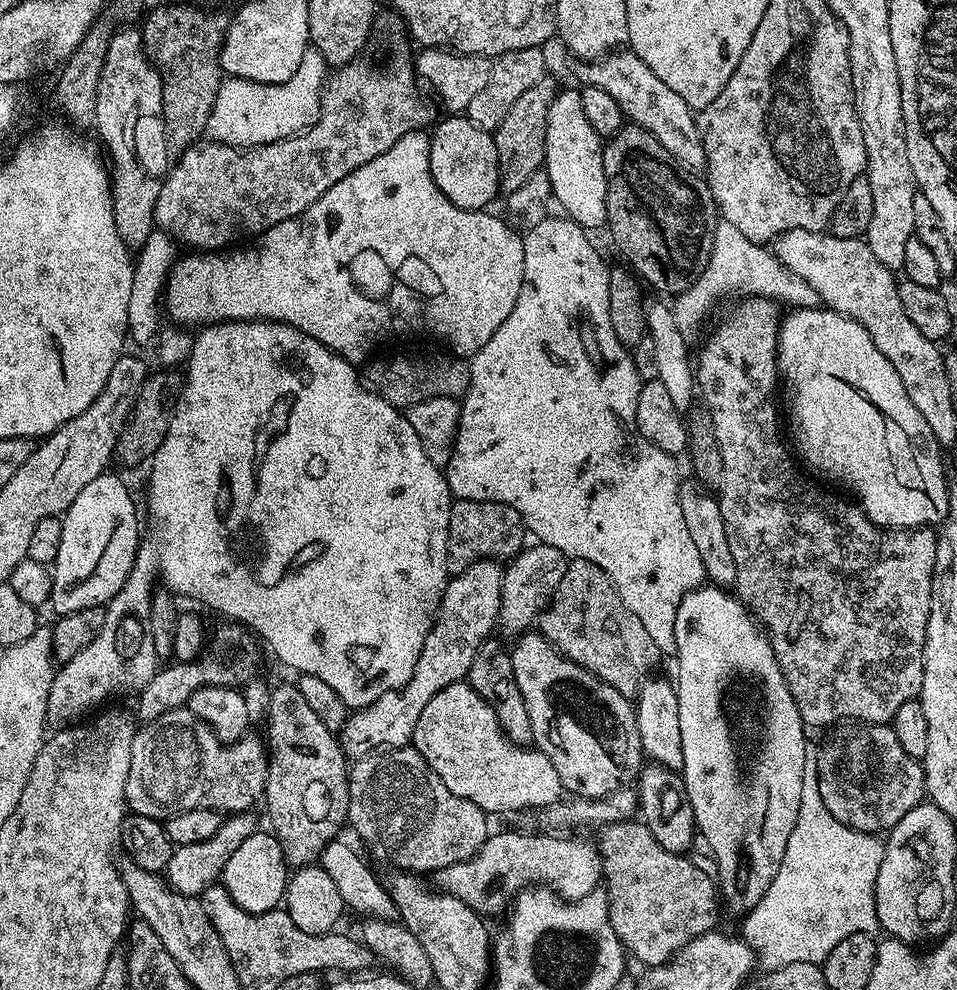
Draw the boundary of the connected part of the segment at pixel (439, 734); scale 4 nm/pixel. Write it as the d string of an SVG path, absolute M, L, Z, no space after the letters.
M467 682L451 684L446 690L438 690L434 698L430 698L422 714L418 717L418 726L414 726L411 747L426 758L426 762L446 782L450 794L458 794L458 798L466 798L466 802L474 802L485 814L492 814L495 808L532 808L539 810L549 804L558 802L564 795L564 787L558 778L558 770L554 770L554 762L546 758L532 746L517 746L506 738L506 734L498 726L498 718L482 698Z

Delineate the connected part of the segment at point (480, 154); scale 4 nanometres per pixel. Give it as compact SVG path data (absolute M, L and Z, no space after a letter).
M448 114L443 118L430 132L430 174L454 206L475 212L487 209L488 203L501 191L493 133L474 126L464 114Z

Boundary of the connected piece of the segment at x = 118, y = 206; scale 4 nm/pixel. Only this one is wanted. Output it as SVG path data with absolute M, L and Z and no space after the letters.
M124 26L112 34L98 82L94 132L100 135L99 143L102 148L104 143L106 156L108 151L114 226L118 226L118 238L122 238L129 250L138 250L154 231L154 206L170 159L166 151L168 135L164 133L160 72L144 53L144 39L135 27Z

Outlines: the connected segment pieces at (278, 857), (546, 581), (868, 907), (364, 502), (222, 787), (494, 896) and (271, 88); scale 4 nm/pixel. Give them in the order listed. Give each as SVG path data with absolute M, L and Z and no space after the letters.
M257 830L234 850L221 876L222 886L230 894L231 900L252 915L275 911L281 905L290 875L281 844L275 835L265 836L263 832Z
M536 542L525 547L507 561L502 578L502 602L500 603L499 631L504 631L509 638L524 635L539 621L541 612L548 607L549 600L558 590L558 582L562 582L562 574L566 574L570 560L562 554L562 550L554 550L554 546Z
M808 750L804 755L804 769L802 770L802 802L798 805L798 822L794 822L794 830L790 834L790 842L786 842L786 854L782 854L782 866L778 866L778 874L774 874L774 882L766 890L766 894L750 911L743 913L744 925L738 929L739 935L756 955L756 962L761 973L773 972L782 966L790 966L790 962L810 962L823 965L824 959L842 942L842 938L850 938L850 934L867 932L876 934L881 931L876 913L876 883L878 882L878 866L882 866L882 854L884 853L884 840L879 835L870 832L859 832L842 822L838 822L826 810L822 802L822 794L818 794L818 778L816 777L816 753Z
M226 320L213 322L197 332L200 333L195 333L186 361L188 376L186 372L182 399L171 409L166 438L162 438L162 446L158 446L150 461L148 516L152 519L152 529L148 537L145 535L139 541L136 560L125 585L106 605L106 622L102 622L98 638L55 669L48 704L49 729L73 727L81 718L99 709L103 700L120 696L123 692L139 694L150 678L154 678L158 671L158 657L154 650L154 638L150 634L150 610L152 593L157 587L156 575L164 579L163 587L177 597L189 596L200 604L209 604L224 618L244 625L259 637L267 651L269 648L296 674L322 678L322 682L327 682L350 710L370 706L382 698L382 694L410 682L418 654L422 654L426 634L430 634L436 611L440 609L450 579L448 531L454 497L443 471L426 458L426 450L422 450L422 442L418 442L418 434L414 434L414 426L410 426L407 415L365 386L361 373L349 360L344 360L337 352L322 346L322 342L310 338L310 334L279 320Z
M172 708L156 720L141 723L134 734L134 746L130 746L130 774L126 774L124 802L129 813L164 822L177 812L195 808L212 808L221 814L247 812L264 795L268 777L266 744L253 734L245 734L238 740L222 743L214 730L202 722L189 708Z
M496 832L489 835L487 842L473 854L471 860L454 862L454 866L442 866L431 873L430 880L437 892L445 892L470 906L485 918L503 913L510 901L525 888L547 886L562 900L581 900L586 894L597 891L602 880L600 850L588 840L567 840L564 834L535 834L519 836L516 832Z
M309 46L298 70L281 84L263 84L236 76L221 79L208 118L207 139L235 148L253 148L308 131L320 113L320 94L329 72L330 66L320 51Z

